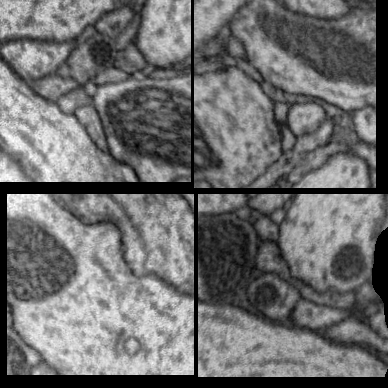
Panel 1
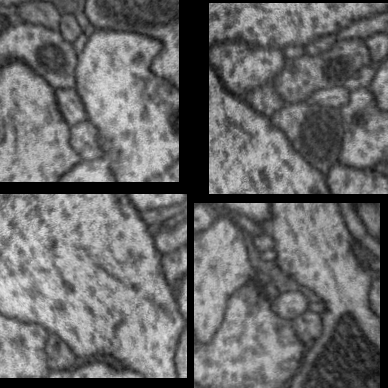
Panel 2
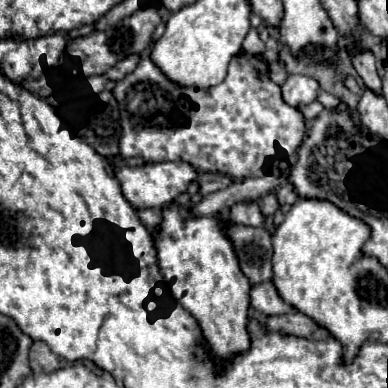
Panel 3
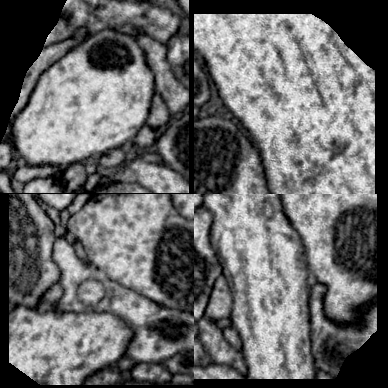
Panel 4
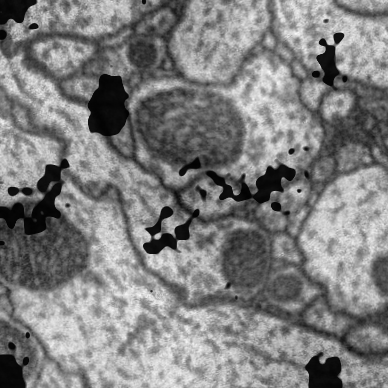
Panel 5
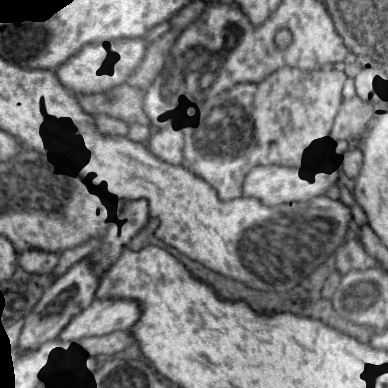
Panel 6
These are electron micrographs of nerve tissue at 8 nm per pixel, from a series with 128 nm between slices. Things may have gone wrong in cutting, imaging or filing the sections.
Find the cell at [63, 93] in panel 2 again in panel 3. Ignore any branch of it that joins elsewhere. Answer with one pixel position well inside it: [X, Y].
[264, 297]

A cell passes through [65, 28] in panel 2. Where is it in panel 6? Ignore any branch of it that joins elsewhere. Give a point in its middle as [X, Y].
[352, 161]

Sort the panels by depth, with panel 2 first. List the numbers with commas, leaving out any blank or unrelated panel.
2, 3, 5, 1, 4, 6

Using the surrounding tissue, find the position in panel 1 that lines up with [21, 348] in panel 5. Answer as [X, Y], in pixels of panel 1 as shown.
[15, 354]

